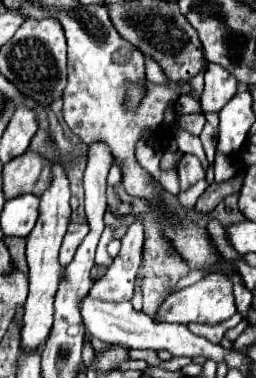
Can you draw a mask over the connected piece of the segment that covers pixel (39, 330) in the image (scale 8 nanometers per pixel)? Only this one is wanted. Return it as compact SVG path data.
M52 160L52 184L40 196L38 220L30 236L26 238L26 260L30 266L30 276L28 276L30 294L24 304L26 312L24 312L24 326L20 332L20 340L22 340L22 346L28 350L44 344L52 328L52 312L54 312L52 302L54 302L54 294L58 288L58 280L62 276L62 266L58 264L58 250L60 250L68 224L70 224L70 182L60 160Z

